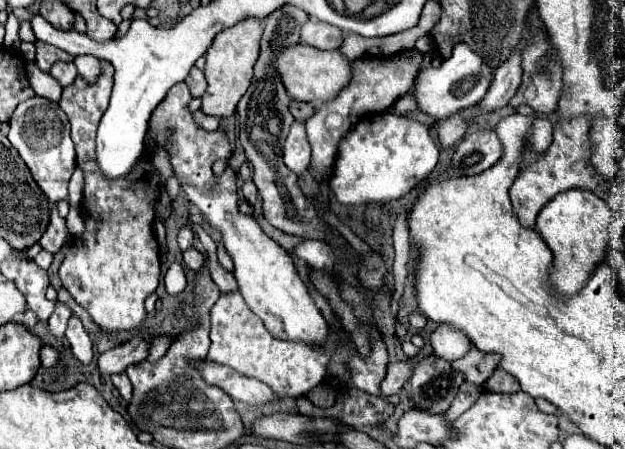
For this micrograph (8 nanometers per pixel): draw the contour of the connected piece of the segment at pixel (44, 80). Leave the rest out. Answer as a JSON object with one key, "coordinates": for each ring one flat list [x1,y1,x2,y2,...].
{"coordinates":[[28,66,28,70,30,70,28,74,30,74,30,84,32,84,34,92,36,92,38,96,44,96,44,98,48,98,48,100,58,102,64,88,62,88,50,74,40,72,36,66]]}

